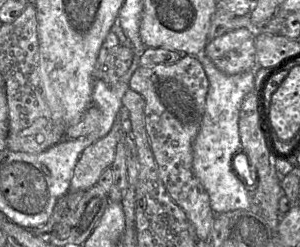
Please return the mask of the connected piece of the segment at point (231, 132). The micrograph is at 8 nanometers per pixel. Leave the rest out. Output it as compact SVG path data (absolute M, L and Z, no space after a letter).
M202 53L195 55L204 68L209 81L208 93L206 96L206 107L201 128L192 145L192 166L194 174L204 186L210 199L211 209L215 214L230 212L238 209L249 209L251 207L250 190L251 182L247 180L245 173L240 169L240 158L243 151L239 134L239 111L244 97L255 89L254 71L249 70L242 73L227 75L221 72L214 63Z

